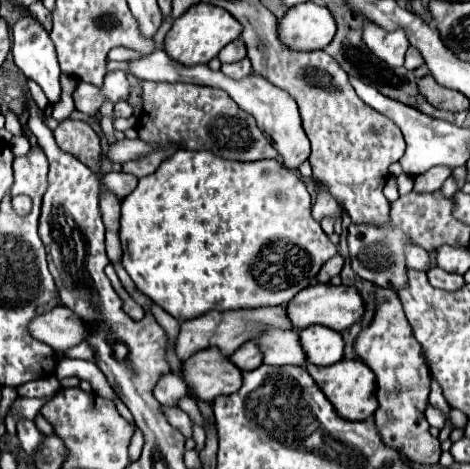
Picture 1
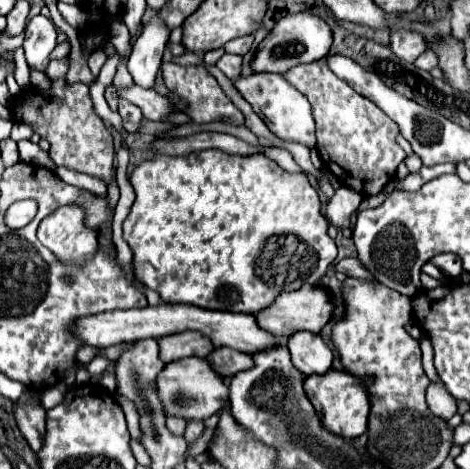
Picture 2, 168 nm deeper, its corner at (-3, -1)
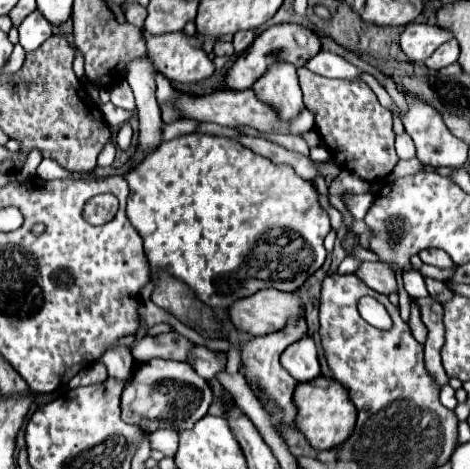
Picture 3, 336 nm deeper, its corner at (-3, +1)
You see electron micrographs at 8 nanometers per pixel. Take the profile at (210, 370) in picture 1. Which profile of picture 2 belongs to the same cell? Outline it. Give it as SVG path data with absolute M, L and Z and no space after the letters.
M187 357L173 363L167 363L157 375L157 395L161 395L161 405L165 407L165 417L181 417L181 419L197 419L205 421L213 413L217 413L229 399L229 389L223 383L223 377L217 375L205 359Z

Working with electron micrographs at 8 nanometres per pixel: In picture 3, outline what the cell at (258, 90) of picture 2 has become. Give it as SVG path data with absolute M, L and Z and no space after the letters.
M273 63L271 69L255 81L253 91L259 101L277 111L281 121L291 121L305 109L295 67L289 63Z

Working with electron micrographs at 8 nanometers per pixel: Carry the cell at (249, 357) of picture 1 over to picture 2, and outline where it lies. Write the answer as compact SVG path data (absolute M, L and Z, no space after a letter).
M219 347L213 349L207 355L207 363L213 367L213 371L217 371L221 377L231 377L237 371L249 369L253 367L253 359L241 351L229 349L229 347Z

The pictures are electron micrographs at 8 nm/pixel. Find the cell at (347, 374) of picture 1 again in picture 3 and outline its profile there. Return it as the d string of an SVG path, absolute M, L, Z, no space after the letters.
M319 375L313 381L299 383L293 397L295 397L297 407L299 407L297 429L307 437L307 441L315 449L337 447L353 433L355 421L357 421L357 409L355 409L353 401L349 399L347 389L339 381L333 381L331 377Z

